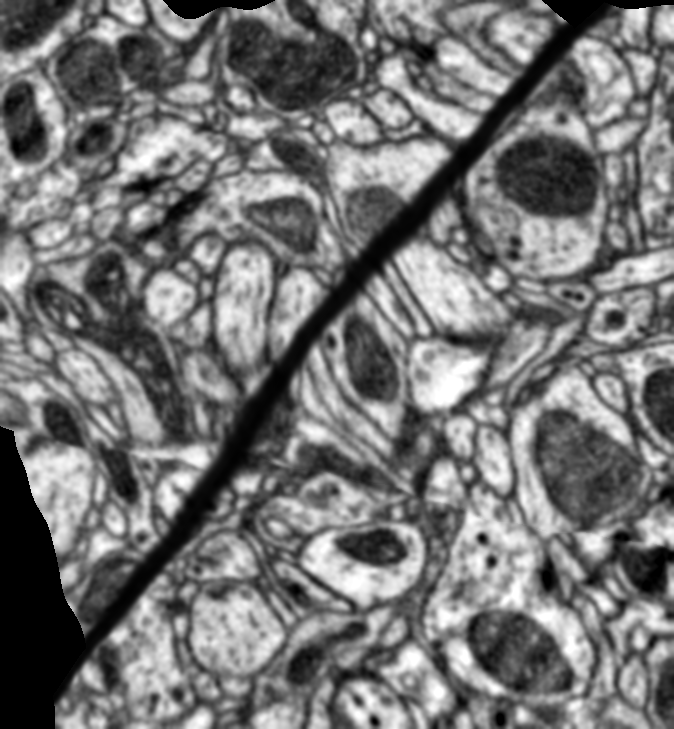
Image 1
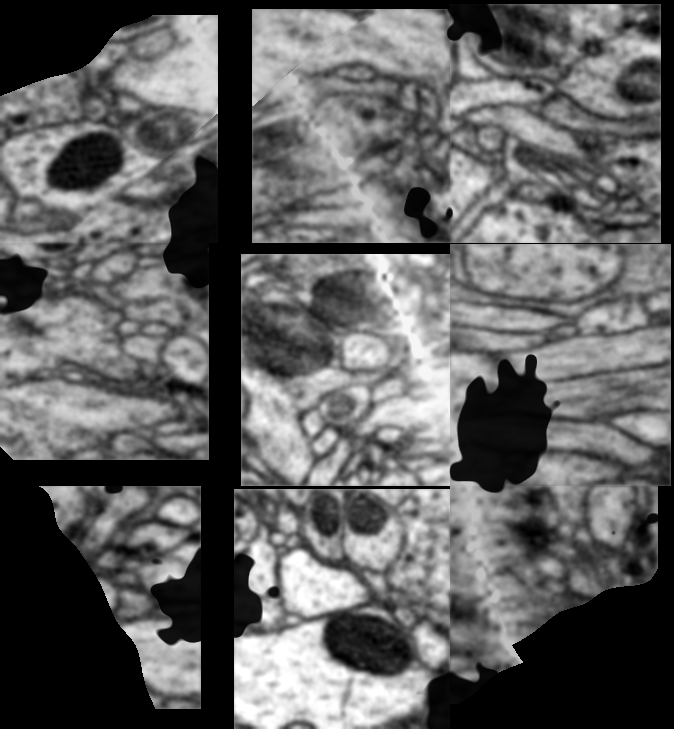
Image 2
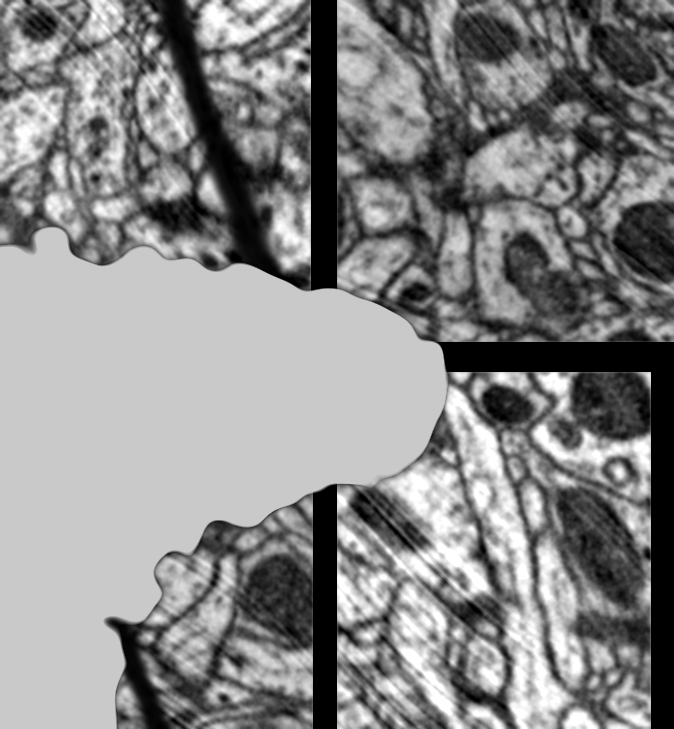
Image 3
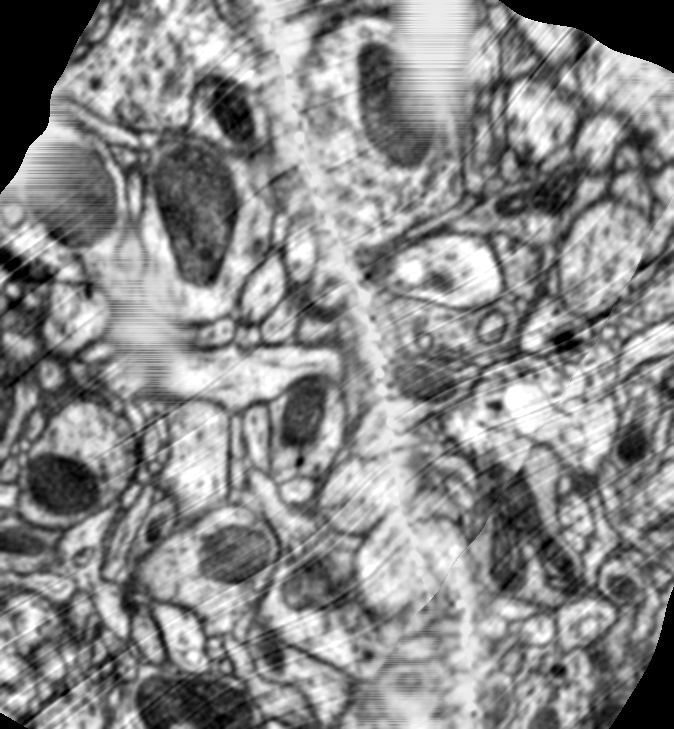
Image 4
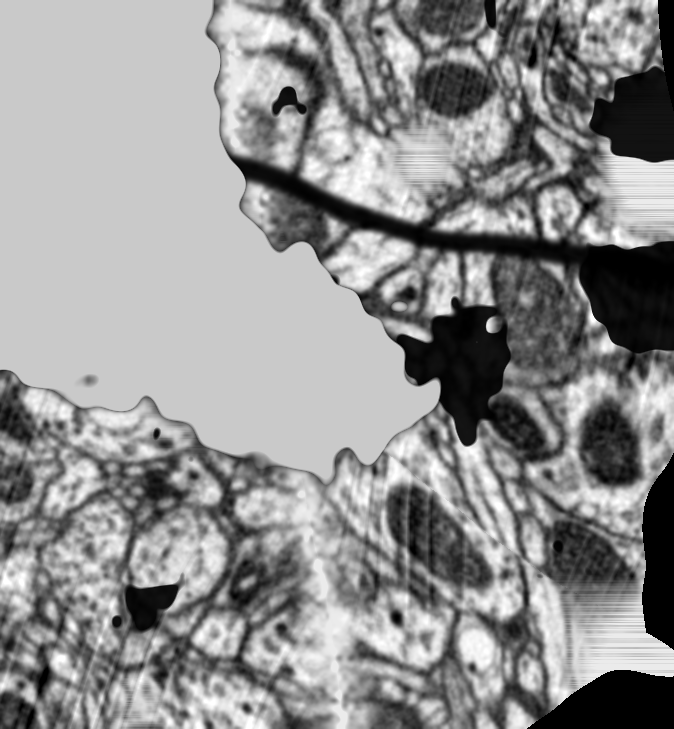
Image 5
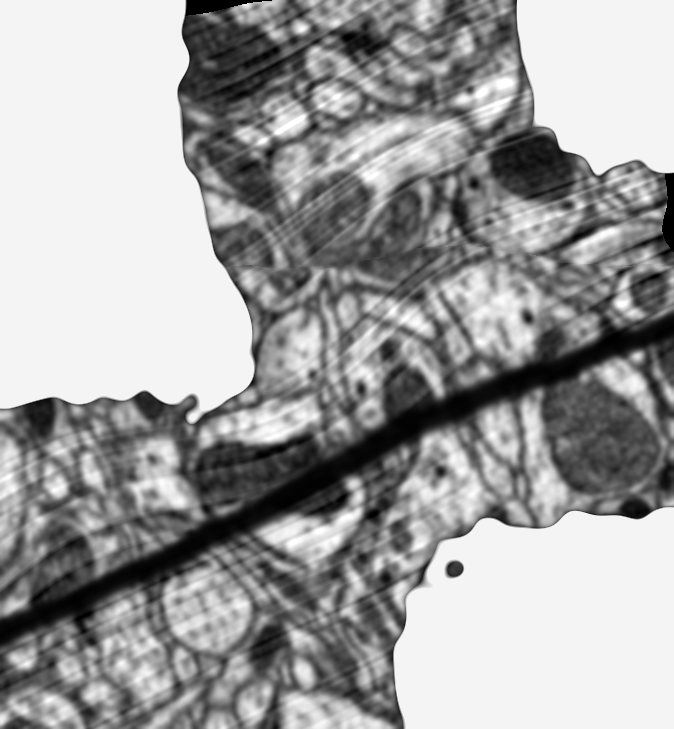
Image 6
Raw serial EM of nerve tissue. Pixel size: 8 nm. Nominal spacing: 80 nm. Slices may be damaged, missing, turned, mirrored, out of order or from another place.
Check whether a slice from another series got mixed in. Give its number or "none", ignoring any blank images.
2

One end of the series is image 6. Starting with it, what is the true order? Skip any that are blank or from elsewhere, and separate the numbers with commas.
6, 1, 4, 5, 3

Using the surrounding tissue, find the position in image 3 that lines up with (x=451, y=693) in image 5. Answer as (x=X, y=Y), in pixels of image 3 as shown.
(x=378, y=663)

